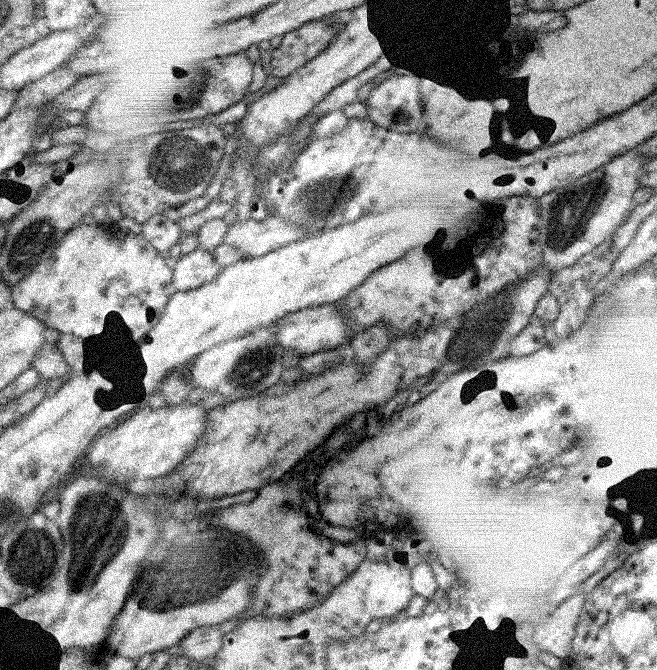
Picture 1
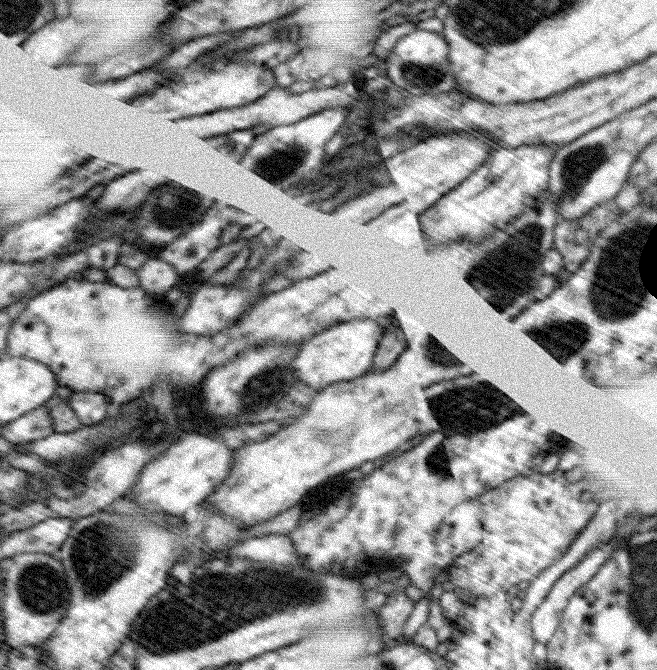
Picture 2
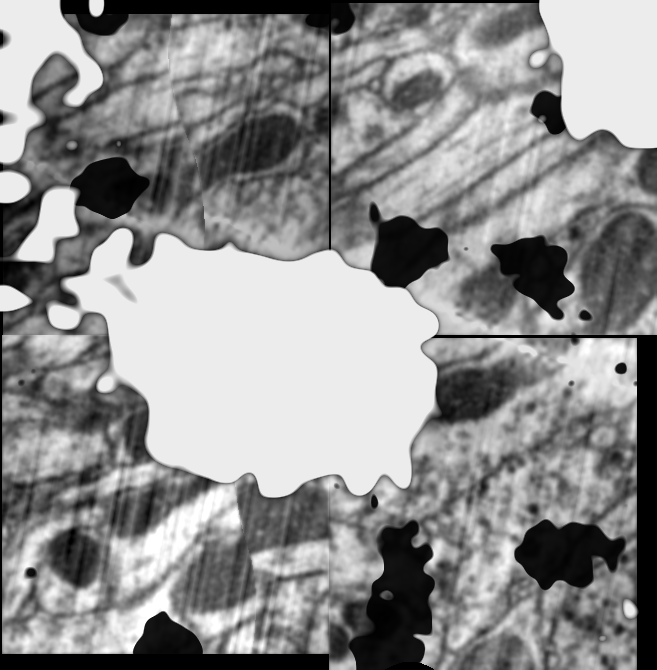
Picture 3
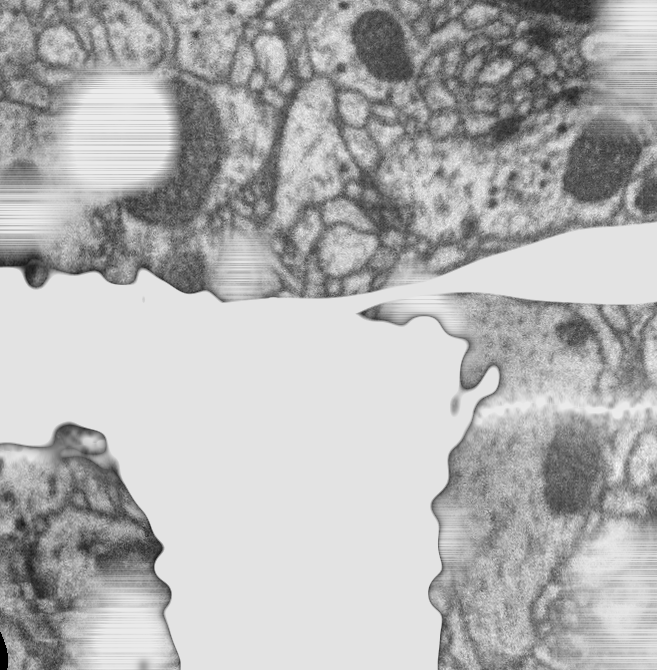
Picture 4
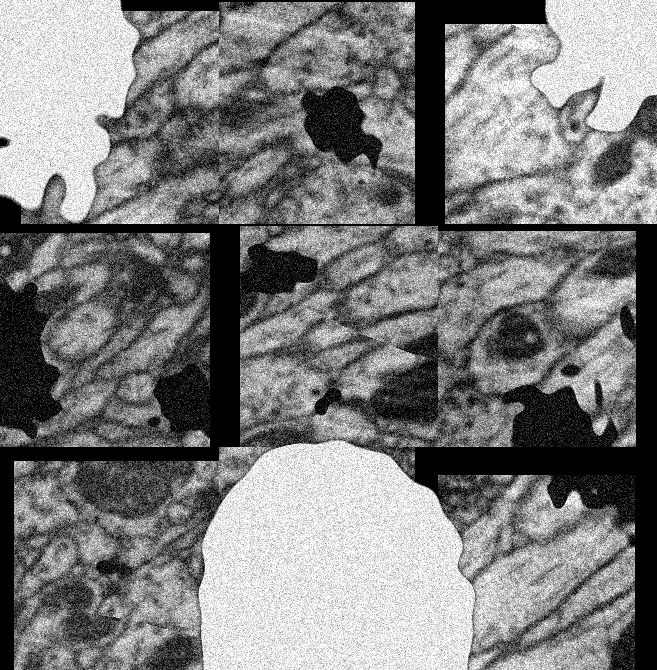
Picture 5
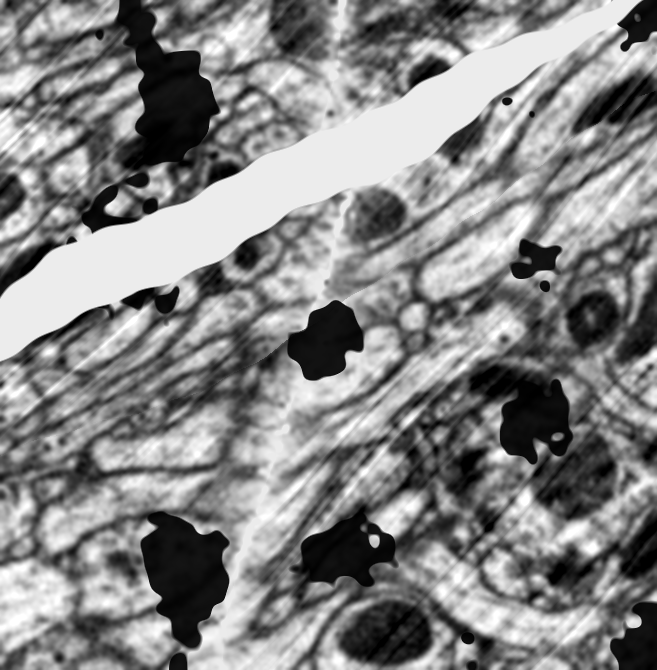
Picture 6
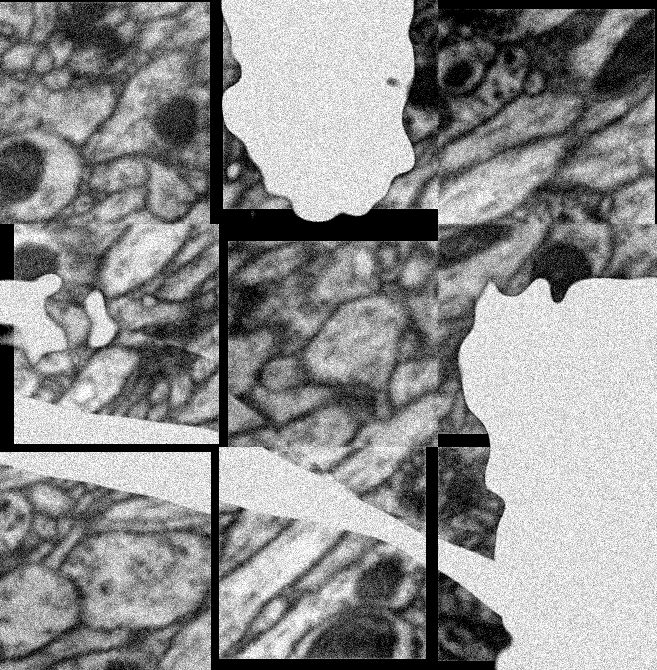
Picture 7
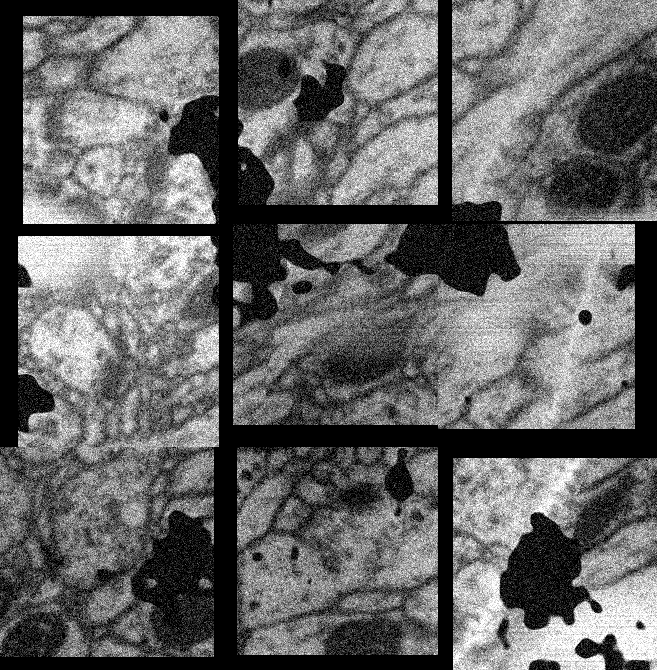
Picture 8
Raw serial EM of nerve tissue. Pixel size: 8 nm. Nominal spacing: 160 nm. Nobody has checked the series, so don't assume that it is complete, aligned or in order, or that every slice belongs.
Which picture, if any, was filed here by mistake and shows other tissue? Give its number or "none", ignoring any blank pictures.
4

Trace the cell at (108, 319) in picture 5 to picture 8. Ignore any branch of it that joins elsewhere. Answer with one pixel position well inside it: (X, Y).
(396, 57)

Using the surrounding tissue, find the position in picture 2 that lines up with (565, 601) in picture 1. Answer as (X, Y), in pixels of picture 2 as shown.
(546, 598)

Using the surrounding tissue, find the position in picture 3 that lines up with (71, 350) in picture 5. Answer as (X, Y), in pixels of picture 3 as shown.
(80, 344)

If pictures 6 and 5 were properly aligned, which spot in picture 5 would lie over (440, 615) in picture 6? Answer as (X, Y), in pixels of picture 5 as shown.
(401, 180)

